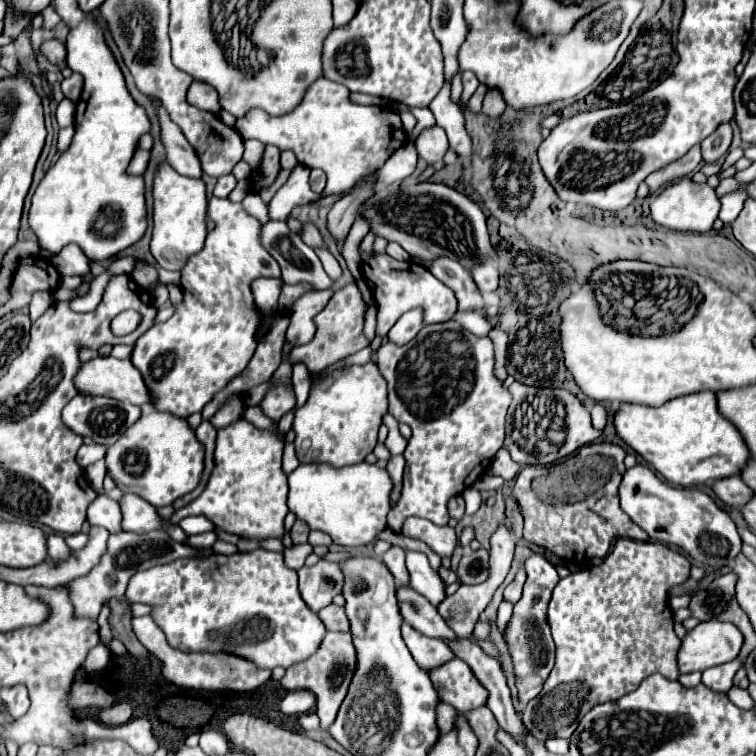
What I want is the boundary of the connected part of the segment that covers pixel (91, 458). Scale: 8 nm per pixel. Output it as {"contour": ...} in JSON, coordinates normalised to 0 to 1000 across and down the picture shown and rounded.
{"contour":[[[110,587],[110,590],[104,593],[104,598],[102,598],[102,614],[104,614],[107,619],[115,619],[118,614],[134,608],[136,603],[139,603],[139,593],[136,593],[136,590],[131,590],[131,587],[120,587],[120,590]]]}

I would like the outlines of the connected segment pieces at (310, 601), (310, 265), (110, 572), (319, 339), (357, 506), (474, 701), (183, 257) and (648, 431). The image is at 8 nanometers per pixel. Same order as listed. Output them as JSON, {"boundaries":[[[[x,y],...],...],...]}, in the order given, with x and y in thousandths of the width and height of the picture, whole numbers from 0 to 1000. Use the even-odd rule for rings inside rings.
{"boundaries":[[[[422,741],[417,749],[401,749],[393,759],[398,791],[414,810],[422,810],[427,802],[438,799],[446,786],[454,786],[456,762],[443,743]]],[[[356,291],[348,299],[348,323],[351,328],[358,333],[358,339],[369,347],[372,352],[372,370],[377,376],[409,376],[417,386],[422,384],[435,384],[440,378],[440,370],[433,365],[422,339],[417,336],[417,331],[411,331],[398,315],[396,310],[385,307],[377,291]]],[[[157,704],[144,709],[144,725],[142,733],[134,738],[134,743],[110,765],[102,765],[91,770],[94,780],[94,796],[99,799],[99,812],[110,817],[128,817],[134,799],[139,794],[147,794],[149,788],[163,791],[165,778],[171,772],[171,765],[184,757],[194,754],[208,746],[224,746],[237,738],[253,738],[258,733],[258,725],[250,725],[239,717],[226,714],[218,704],[197,704],[197,706],[179,706],[179,704]]],[[[470,376],[456,378],[454,384],[443,386],[440,394],[435,397],[435,402],[427,407],[427,413],[422,413],[414,421],[414,426],[419,431],[417,447],[406,458],[385,460],[385,466],[380,468],[382,481],[390,484],[393,479],[401,479],[411,495],[419,495],[427,487],[443,481],[446,476],[451,476],[451,474],[456,474],[462,468],[470,468],[478,460],[488,458],[485,447],[480,444],[480,410],[483,410],[483,402],[480,402],[478,389],[475,389],[475,384],[472,384]]],[[[478,611],[470,616],[443,619],[430,614],[396,614],[382,627],[382,675],[401,690],[409,693],[411,701],[425,701],[440,712],[448,722],[483,722],[496,717],[501,704],[512,698],[512,677],[517,672],[515,659],[520,651],[520,635],[515,632],[515,624],[509,619],[501,619],[499,614]]],[[[599,870],[597,876],[573,886],[567,897],[581,915],[581,923],[586,923],[589,931],[597,931],[607,942],[644,934],[644,910],[628,897],[623,884],[610,870]]],[[[224,217],[213,220],[202,246],[202,317],[200,336],[213,354],[238,358],[245,347],[269,331],[274,315],[274,254],[269,238],[234,230]]],[[[938,516],[890,526],[872,540],[827,534],[813,548],[813,569],[869,624],[896,643],[943,640],[954,632],[978,630],[993,608],[980,571],[954,550],[948,524]]]]}

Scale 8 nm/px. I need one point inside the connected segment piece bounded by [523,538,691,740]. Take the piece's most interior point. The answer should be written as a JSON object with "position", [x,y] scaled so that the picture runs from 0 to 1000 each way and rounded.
{"position":[808,825]}

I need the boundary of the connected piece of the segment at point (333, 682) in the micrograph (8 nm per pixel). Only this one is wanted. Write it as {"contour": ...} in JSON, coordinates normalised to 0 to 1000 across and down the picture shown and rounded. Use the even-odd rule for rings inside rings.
{"contour":[[[433,836],[427,844],[422,860],[414,865],[414,870],[390,878],[380,886],[372,905],[377,913],[411,913],[419,921],[419,947],[425,952],[425,963],[435,963],[446,947],[446,939],[459,918],[464,894],[470,889],[470,857],[464,849],[464,839],[459,836]]]}

